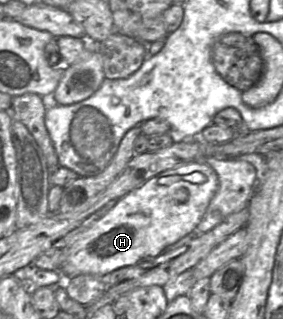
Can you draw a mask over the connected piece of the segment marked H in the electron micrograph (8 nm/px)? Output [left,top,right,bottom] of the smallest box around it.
[59,161,218,277]

